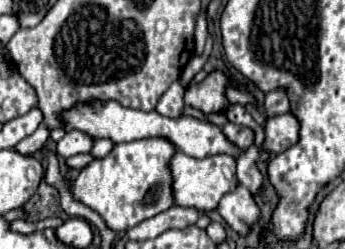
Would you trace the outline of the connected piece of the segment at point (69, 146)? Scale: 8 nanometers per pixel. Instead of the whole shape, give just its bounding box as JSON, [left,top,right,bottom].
[57,130,93,158]

